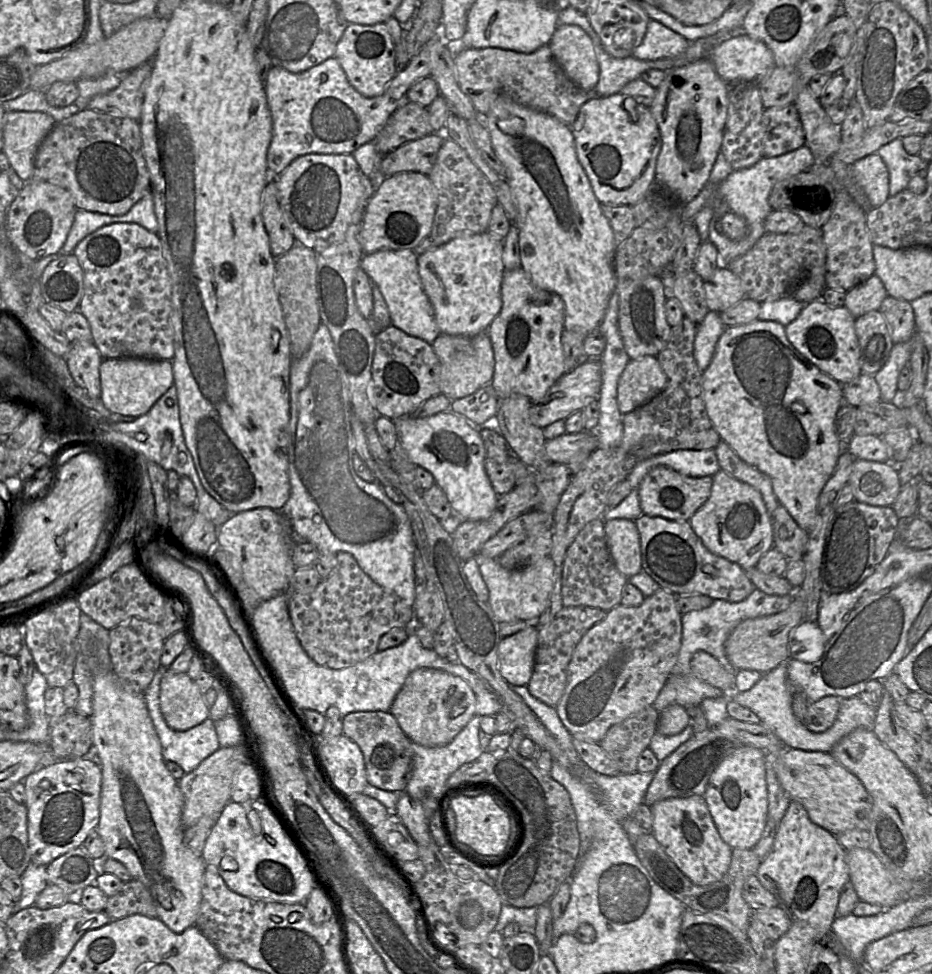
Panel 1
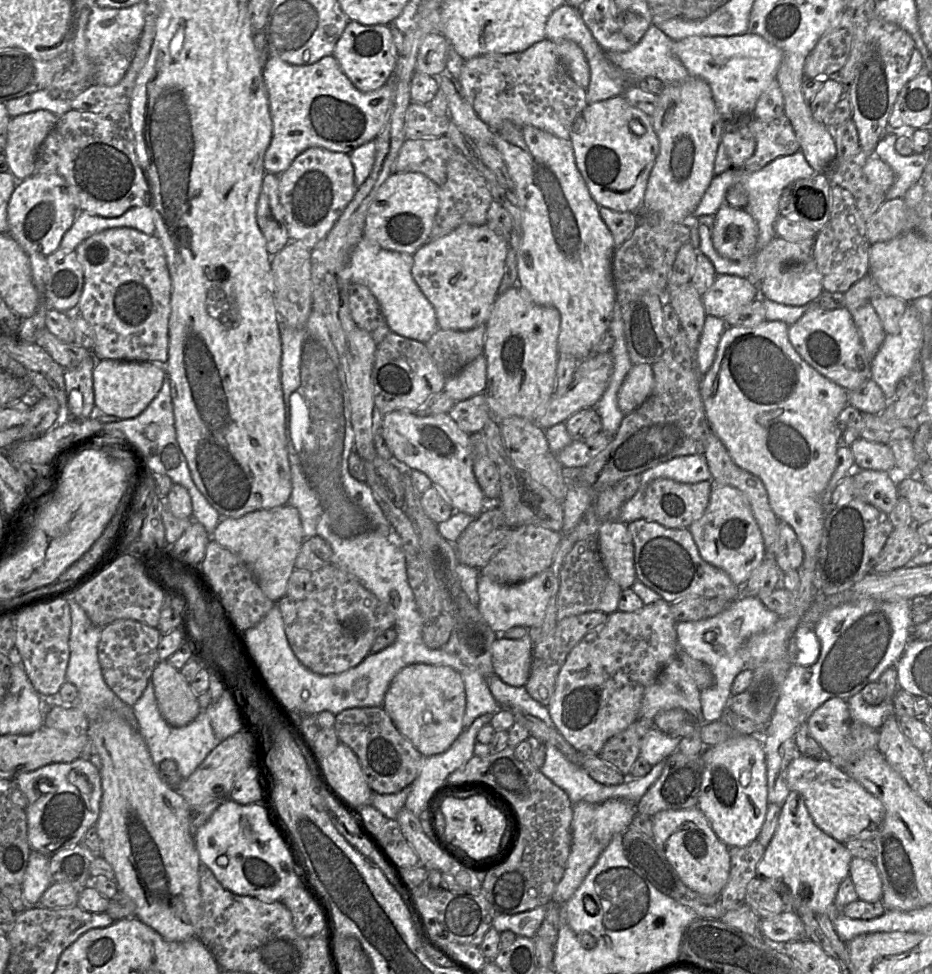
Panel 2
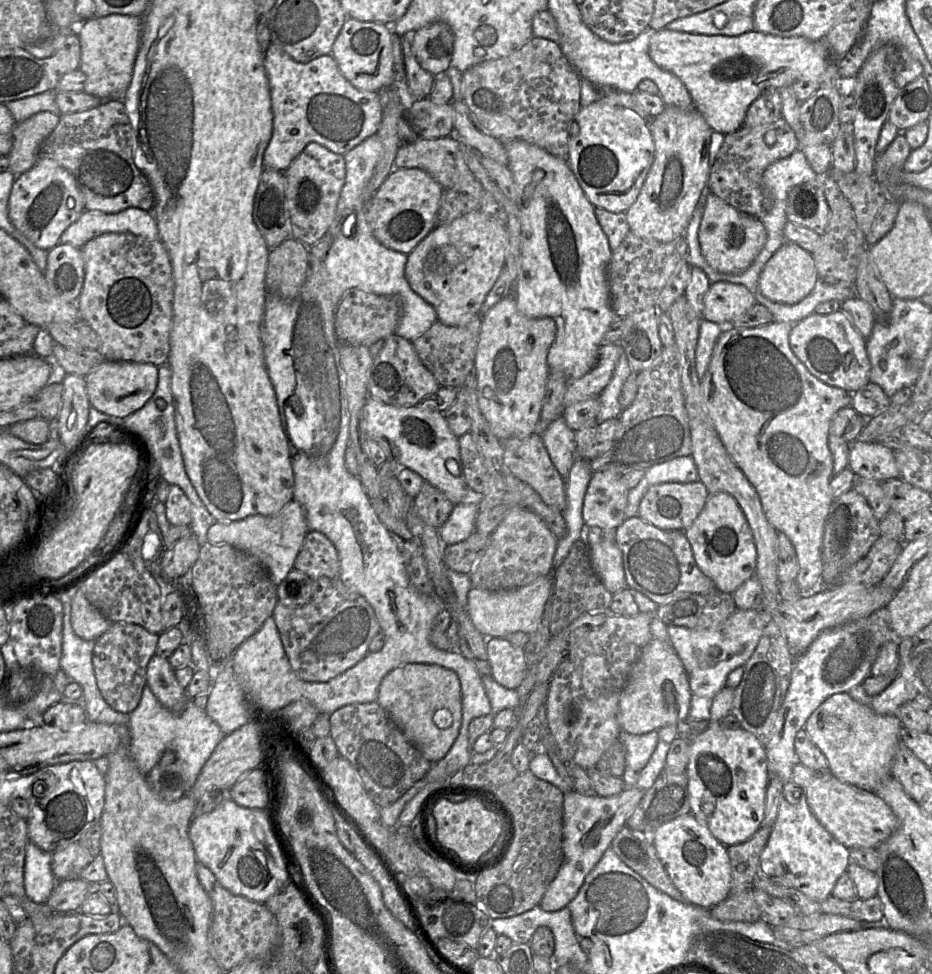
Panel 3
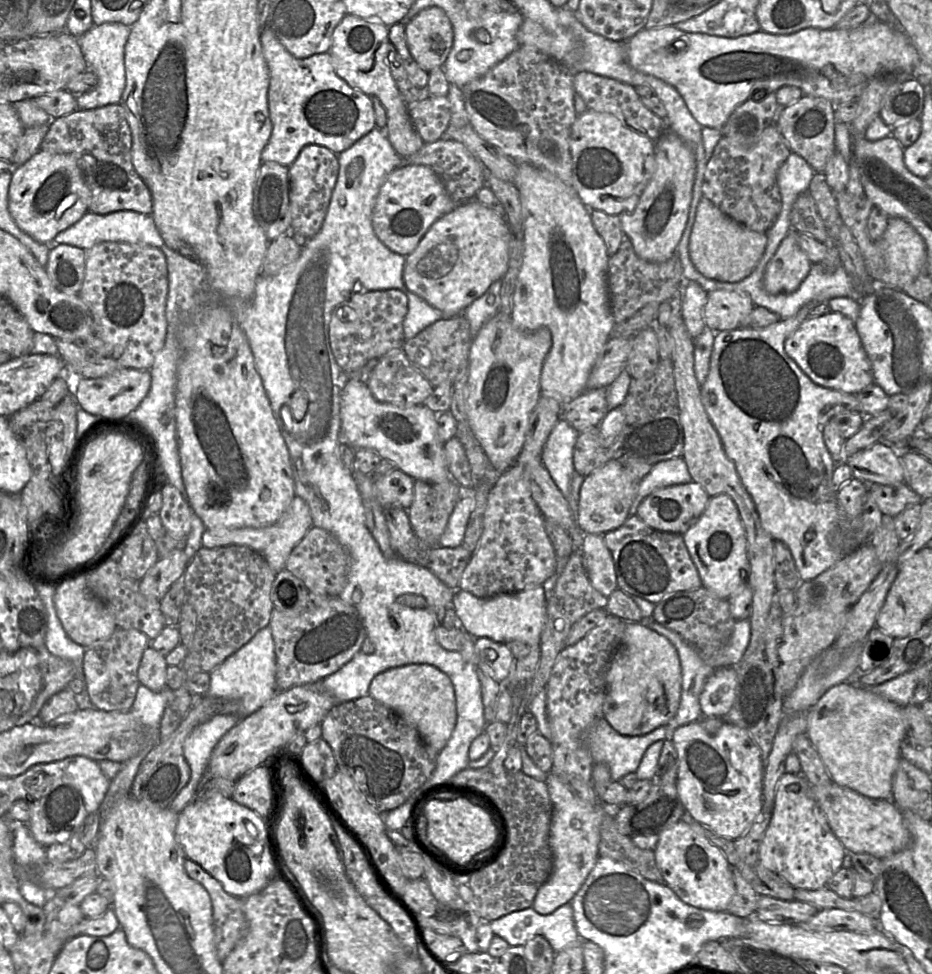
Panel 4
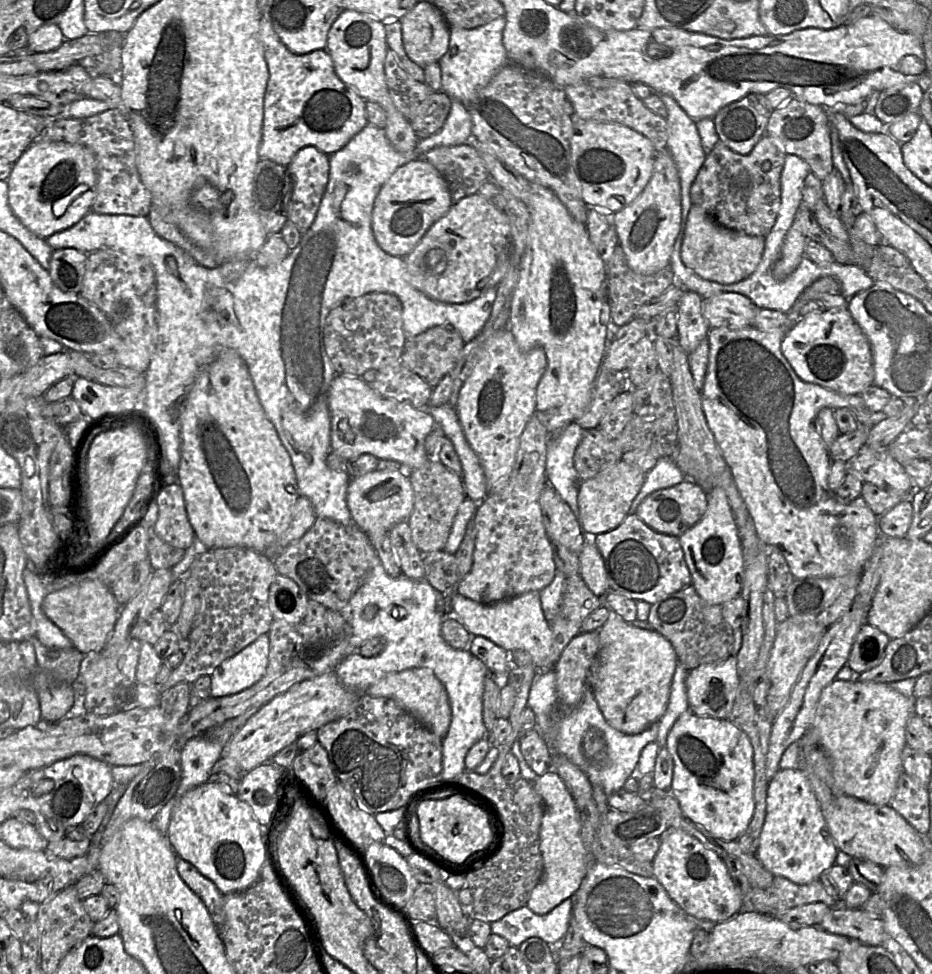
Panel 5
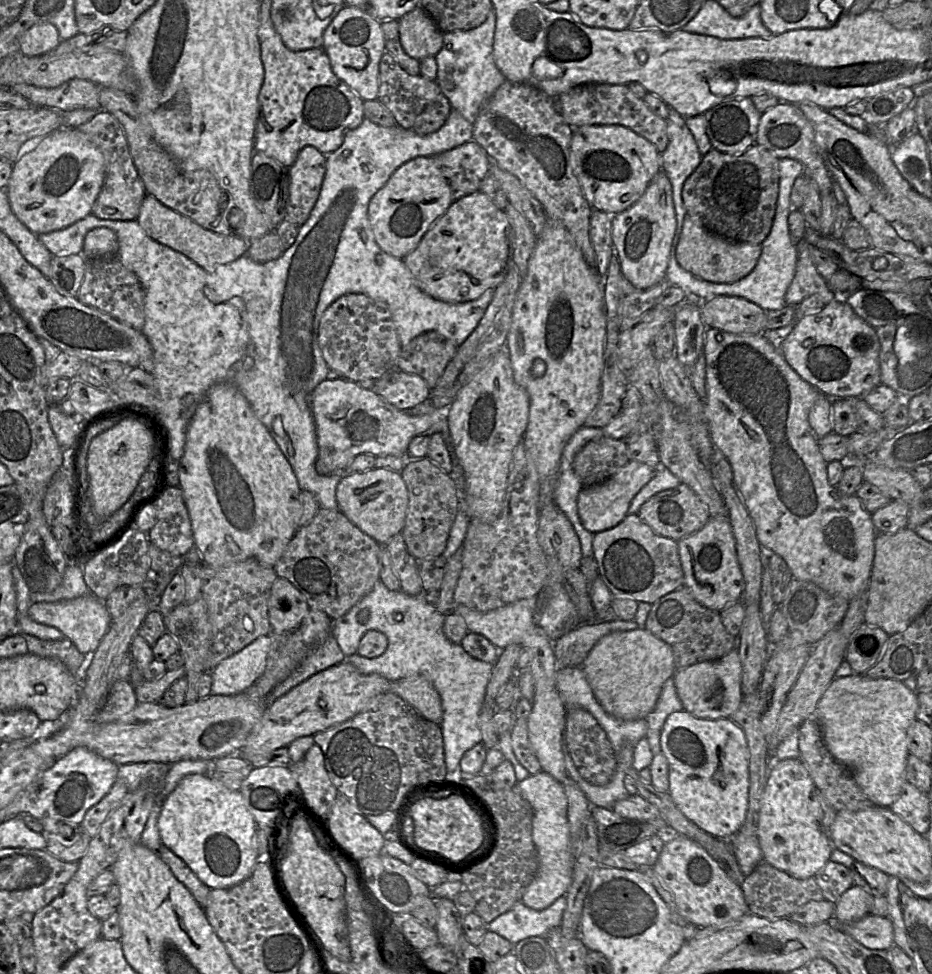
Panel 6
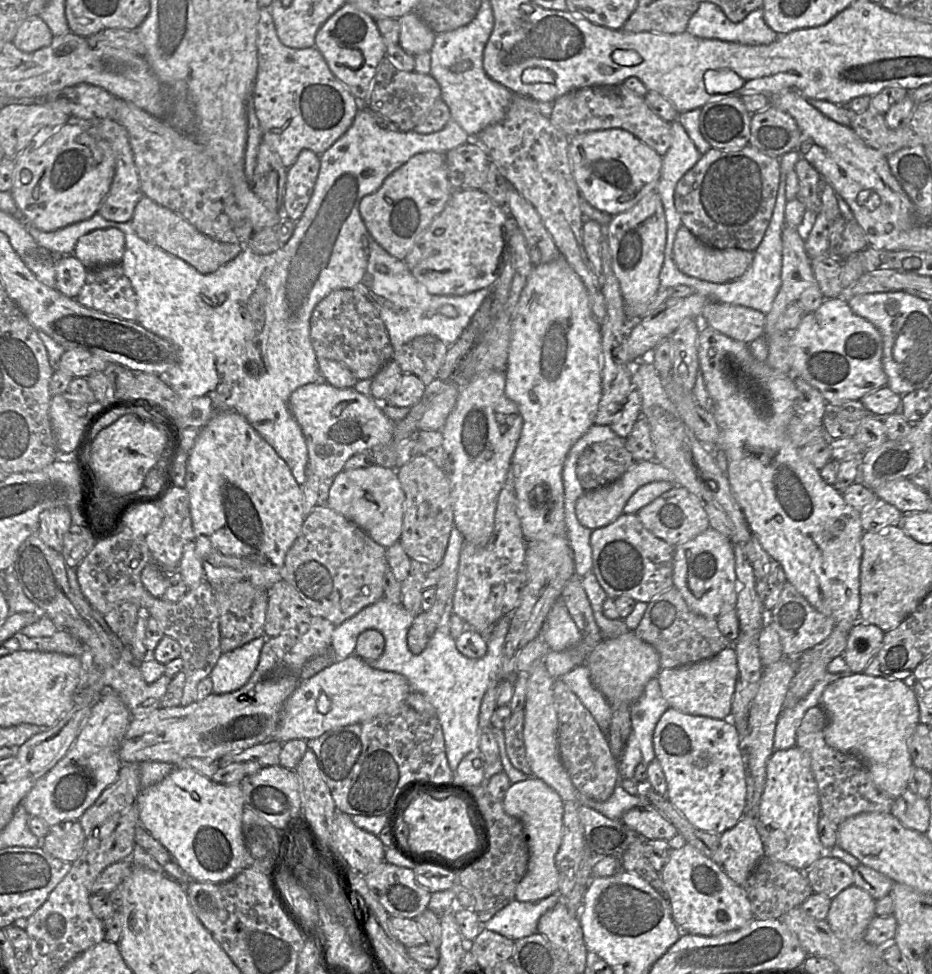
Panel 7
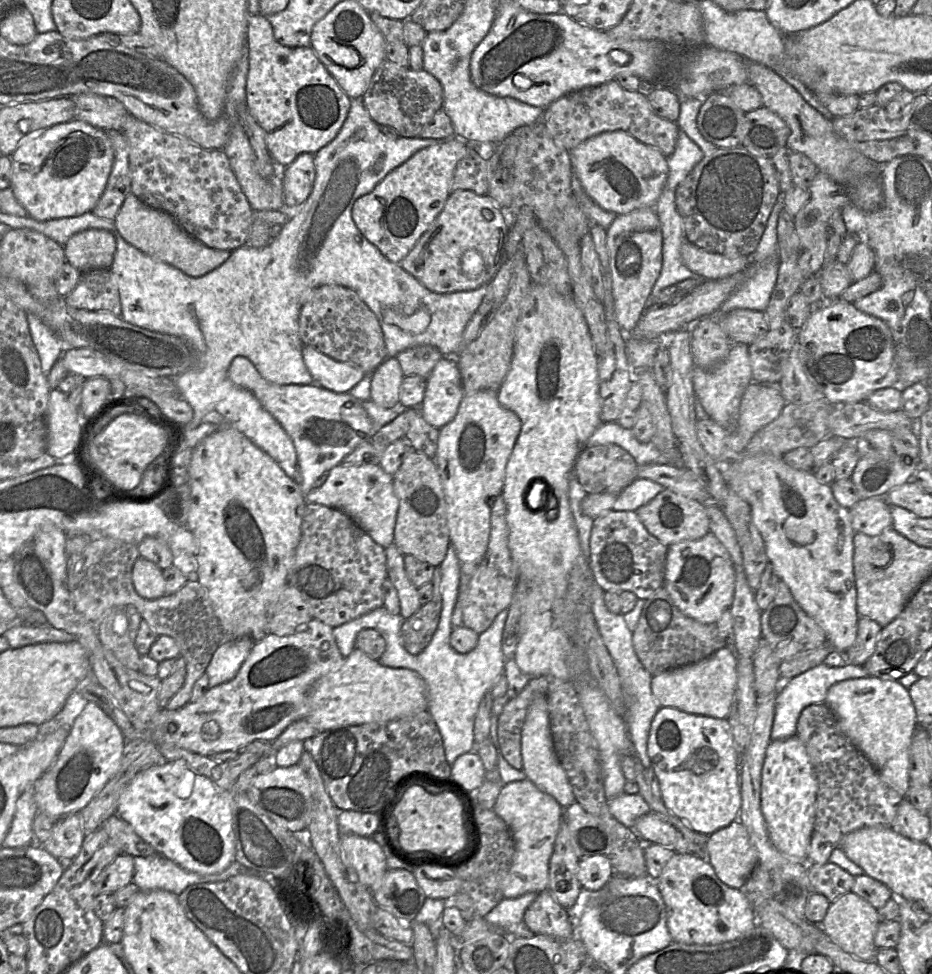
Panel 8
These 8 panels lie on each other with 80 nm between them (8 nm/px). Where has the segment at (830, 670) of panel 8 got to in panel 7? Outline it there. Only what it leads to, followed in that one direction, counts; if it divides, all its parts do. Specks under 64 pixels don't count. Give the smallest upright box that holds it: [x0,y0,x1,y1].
[774,670,852,751]

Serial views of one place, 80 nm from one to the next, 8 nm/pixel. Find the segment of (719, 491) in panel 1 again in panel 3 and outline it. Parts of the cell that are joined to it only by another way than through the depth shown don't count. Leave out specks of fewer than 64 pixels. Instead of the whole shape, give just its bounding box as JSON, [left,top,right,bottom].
[685,492,757,593]

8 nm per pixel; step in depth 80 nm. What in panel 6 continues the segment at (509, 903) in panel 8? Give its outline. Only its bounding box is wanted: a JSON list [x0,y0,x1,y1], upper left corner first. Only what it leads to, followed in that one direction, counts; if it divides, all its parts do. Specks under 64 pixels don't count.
[487,895,565,945]

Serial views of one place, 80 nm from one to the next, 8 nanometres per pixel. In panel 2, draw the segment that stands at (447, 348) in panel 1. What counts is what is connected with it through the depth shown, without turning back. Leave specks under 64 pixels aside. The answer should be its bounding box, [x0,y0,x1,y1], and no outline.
[444,355,487,402]

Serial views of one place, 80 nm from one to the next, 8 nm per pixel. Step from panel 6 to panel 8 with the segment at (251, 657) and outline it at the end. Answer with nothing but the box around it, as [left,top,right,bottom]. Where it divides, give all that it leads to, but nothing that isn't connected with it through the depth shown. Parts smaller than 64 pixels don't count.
[205,638,254,688]

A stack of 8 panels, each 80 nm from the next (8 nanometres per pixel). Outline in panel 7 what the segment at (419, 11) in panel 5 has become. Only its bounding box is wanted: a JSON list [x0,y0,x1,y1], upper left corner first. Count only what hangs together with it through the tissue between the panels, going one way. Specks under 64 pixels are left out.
[398,12,436,56]

